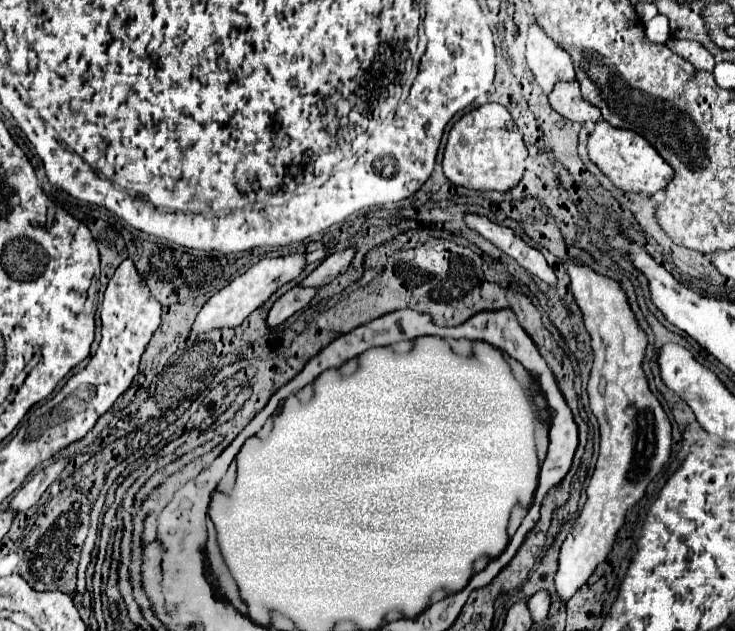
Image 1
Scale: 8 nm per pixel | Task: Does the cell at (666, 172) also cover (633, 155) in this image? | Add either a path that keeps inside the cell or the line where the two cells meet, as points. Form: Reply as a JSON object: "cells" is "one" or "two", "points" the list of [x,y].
{"cells":"one","points":[[647,162]]}

